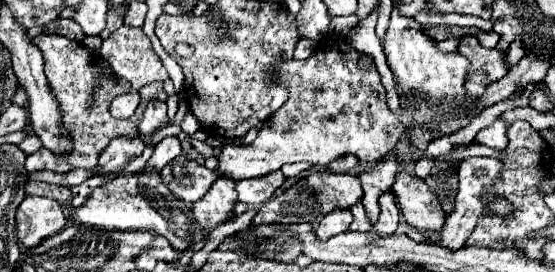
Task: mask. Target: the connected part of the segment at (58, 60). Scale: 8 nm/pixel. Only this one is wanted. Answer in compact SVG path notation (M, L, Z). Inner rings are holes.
M40 34L34 38L34 44L42 50L44 54L44 72L48 78L48 86L52 94L58 100L58 108L62 112L62 130L66 130L70 142L72 142L72 152L68 154L54 154L56 160L66 160L72 168L94 168L98 164L98 154L118 136L128 136L136 138L140 134L138 124L144 116L144 110L150 100L158 98L158 92L162 90L160 82L154 82L146 88L140 88L140 106L132 114L132 118L118 120L110 114L110 102L120 96L130 92L130 82L122 82L122 78L114 76L108 80L100 80L94 70L94 60L98 60L92 52L88 52L80 42L74 42L66 36L60 34ZM88 94L96 96L96 106L90 110L88 108Z

